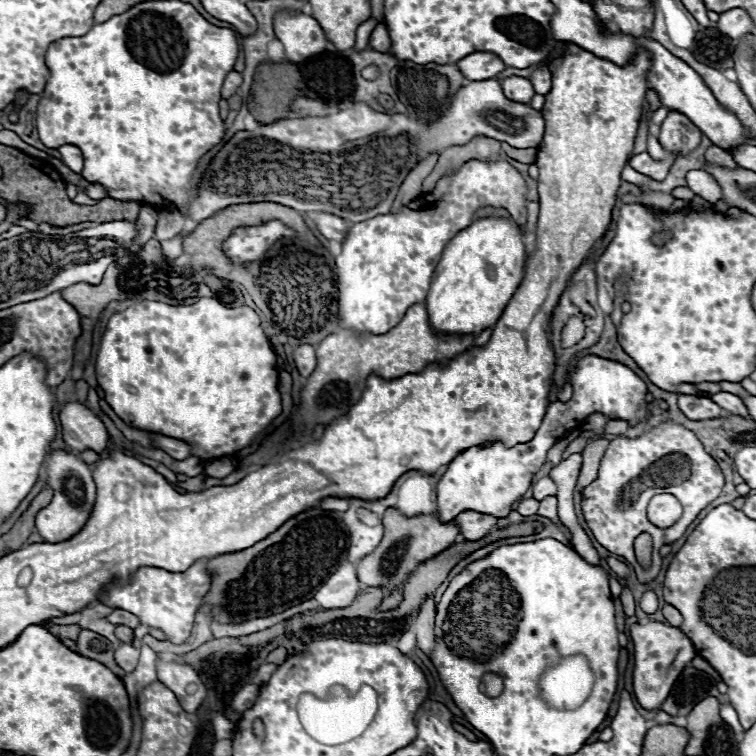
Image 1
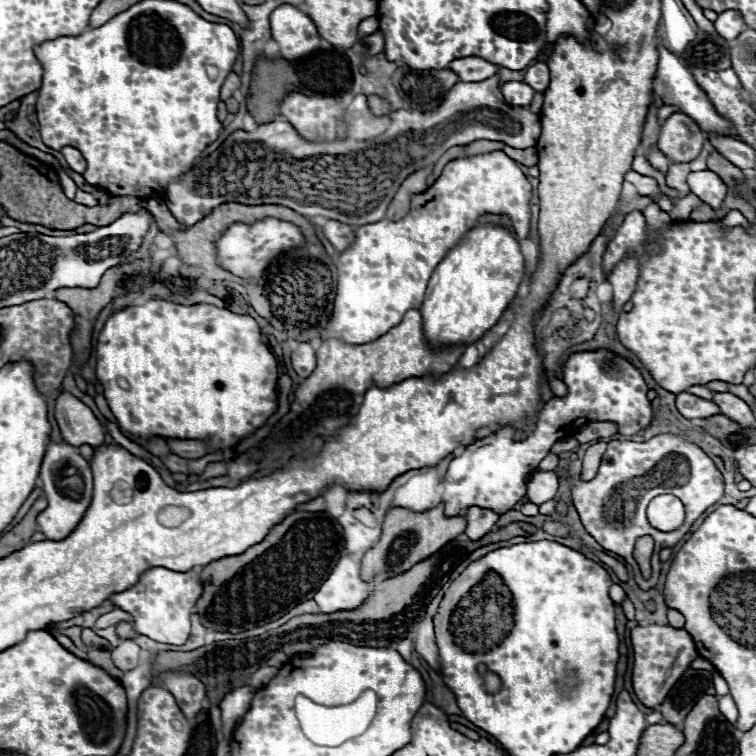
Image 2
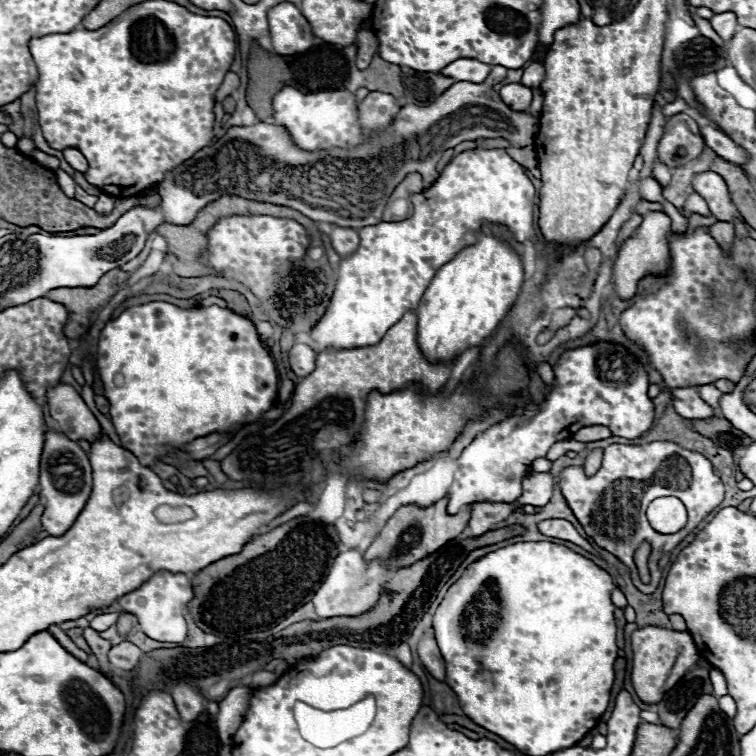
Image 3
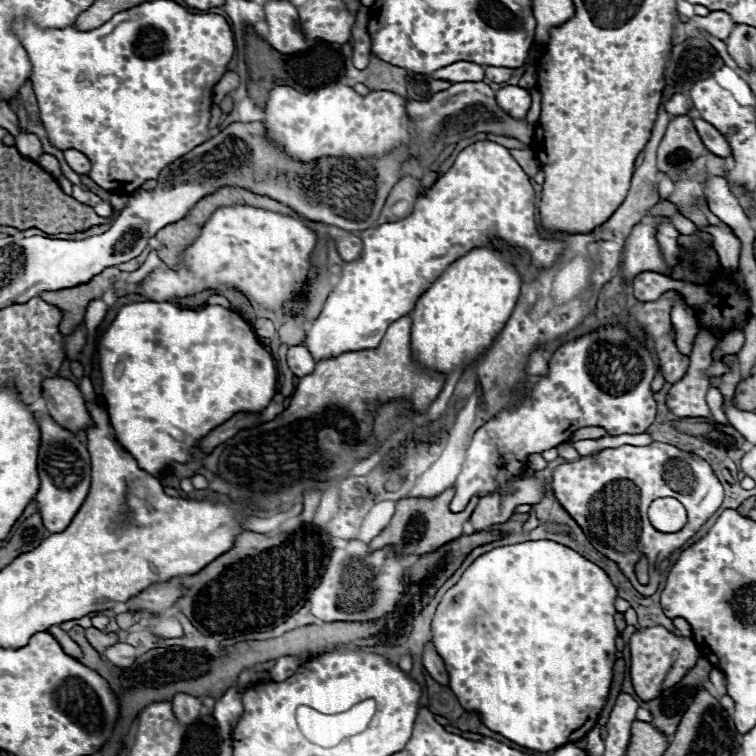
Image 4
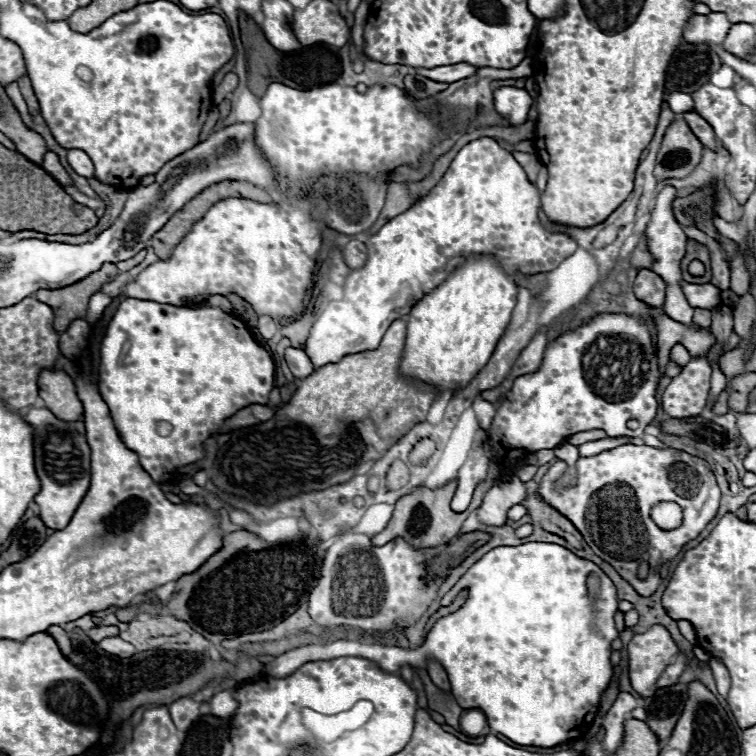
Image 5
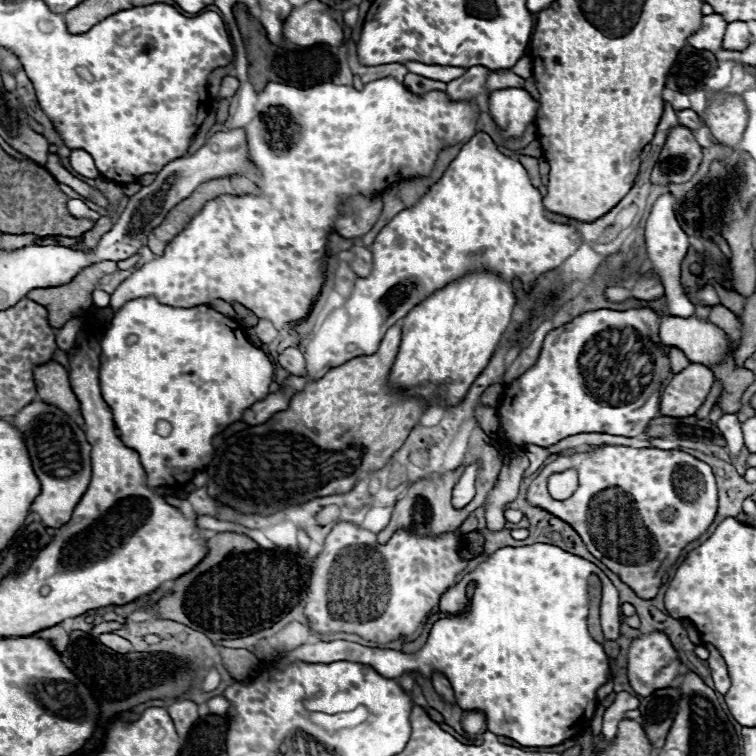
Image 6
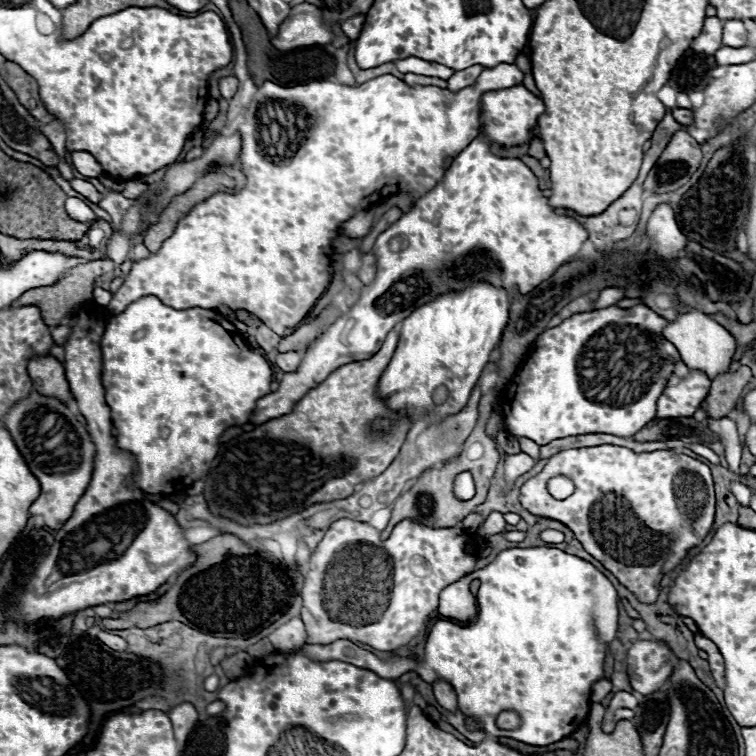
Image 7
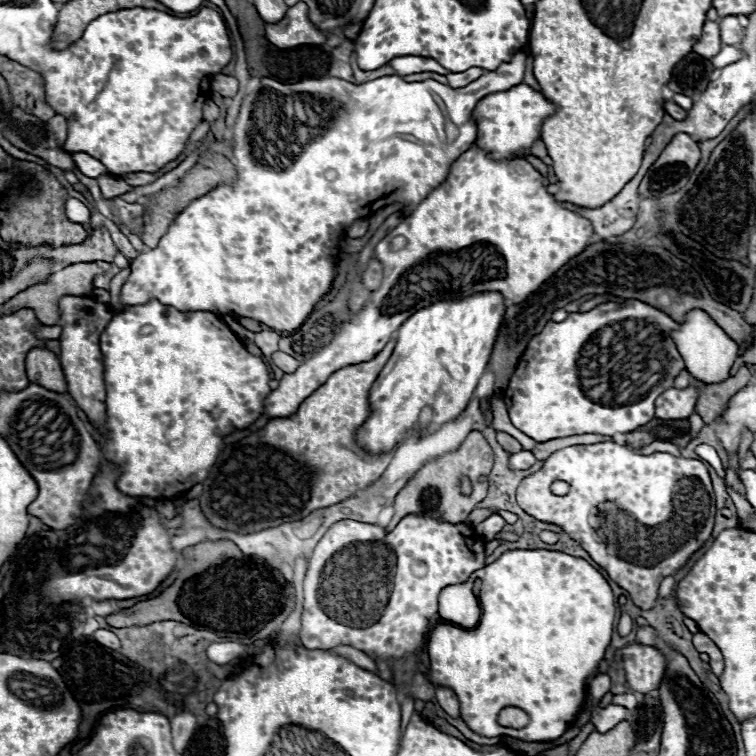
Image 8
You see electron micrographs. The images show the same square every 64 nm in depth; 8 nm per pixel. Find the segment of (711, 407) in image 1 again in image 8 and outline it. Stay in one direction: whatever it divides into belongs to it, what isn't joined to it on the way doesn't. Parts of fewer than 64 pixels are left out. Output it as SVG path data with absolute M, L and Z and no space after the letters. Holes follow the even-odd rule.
M688 386L686 390L670 388L656 398L656 418L660 420L684 420L694 412L696 388Z

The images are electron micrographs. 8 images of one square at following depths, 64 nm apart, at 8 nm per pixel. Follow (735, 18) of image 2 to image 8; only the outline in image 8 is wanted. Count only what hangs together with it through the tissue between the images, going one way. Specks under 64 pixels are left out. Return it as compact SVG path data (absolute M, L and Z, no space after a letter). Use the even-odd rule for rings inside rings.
M706 22L704 30L702 30L702 38L694 44L694 52L700 56L716 56L716 52L720 52L722 42L720 42L720 26L718 22Z

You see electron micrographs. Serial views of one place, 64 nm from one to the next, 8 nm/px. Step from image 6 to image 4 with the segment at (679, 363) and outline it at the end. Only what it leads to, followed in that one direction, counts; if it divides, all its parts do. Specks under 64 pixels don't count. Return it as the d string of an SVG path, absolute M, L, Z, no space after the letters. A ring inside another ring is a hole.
M676 300L670 312L670 320L676 326L676 346L678 352L684 356L690 356L692 352L692 342L698 334L698 324L692 314L692 308L684 300Z

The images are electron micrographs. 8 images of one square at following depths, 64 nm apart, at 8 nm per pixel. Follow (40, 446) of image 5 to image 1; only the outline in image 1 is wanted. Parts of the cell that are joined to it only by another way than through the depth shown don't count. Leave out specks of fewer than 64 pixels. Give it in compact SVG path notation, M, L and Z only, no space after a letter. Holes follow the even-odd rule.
M54 450L46 460L46 486L54 490L52 502L42 508L36 516L36 532L44 538L44 542L62 542L72 538L88 520L94 498L96 486L92 480L92 472L88 464L84 464L74 452L70 450Z

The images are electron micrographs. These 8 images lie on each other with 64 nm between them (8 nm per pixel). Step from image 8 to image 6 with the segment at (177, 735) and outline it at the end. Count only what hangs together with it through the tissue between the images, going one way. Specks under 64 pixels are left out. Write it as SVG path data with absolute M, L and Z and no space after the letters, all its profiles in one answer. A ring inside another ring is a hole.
M192 700L174 702L172 706L168 706L168 712L174 720L174 726L176 726L176 732L180 738L184 738L188 734L188 730L192 728L192 724L198 720L198 706Z

